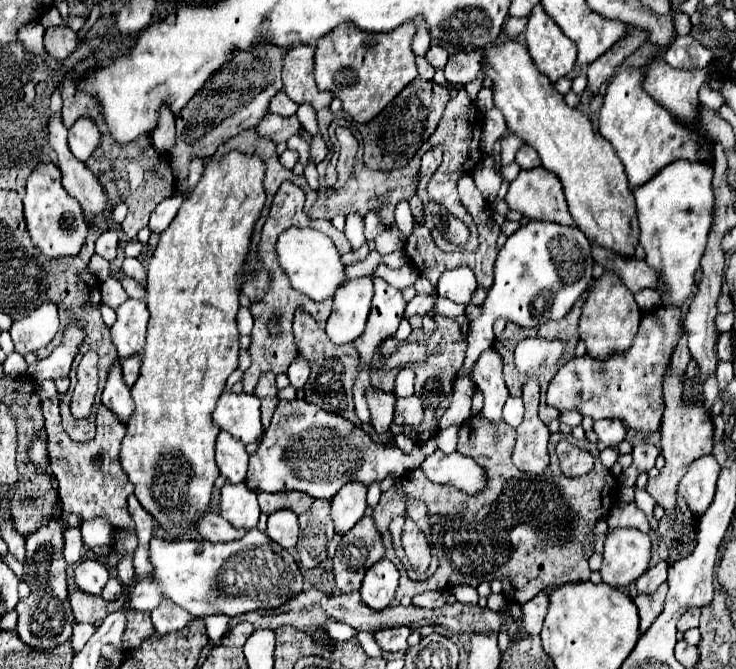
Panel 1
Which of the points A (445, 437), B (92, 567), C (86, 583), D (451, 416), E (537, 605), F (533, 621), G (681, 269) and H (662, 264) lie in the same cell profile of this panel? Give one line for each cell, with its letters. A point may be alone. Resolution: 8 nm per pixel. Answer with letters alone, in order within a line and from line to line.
A
B C
D
E F
G H

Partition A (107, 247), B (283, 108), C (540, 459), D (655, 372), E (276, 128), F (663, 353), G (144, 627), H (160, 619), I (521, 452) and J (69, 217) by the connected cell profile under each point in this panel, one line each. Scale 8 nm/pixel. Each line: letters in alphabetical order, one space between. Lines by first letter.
A
B
C I
D F
E
G
H
J

